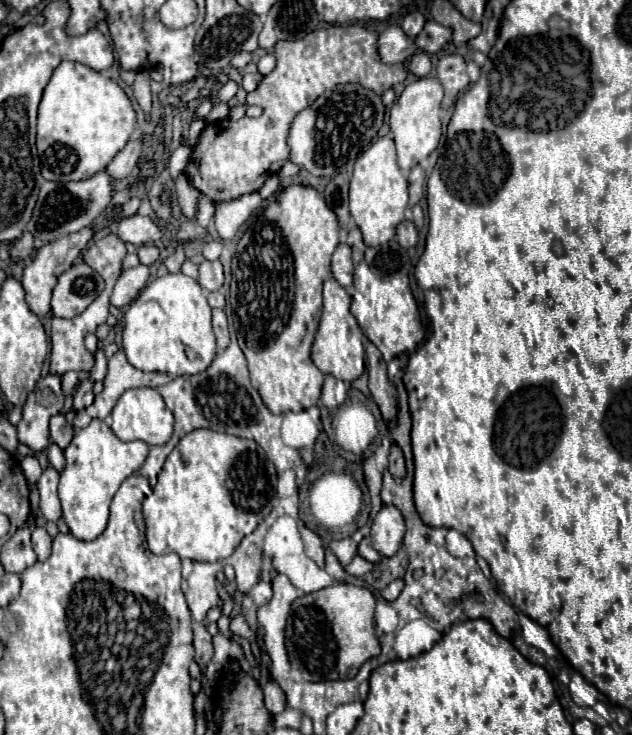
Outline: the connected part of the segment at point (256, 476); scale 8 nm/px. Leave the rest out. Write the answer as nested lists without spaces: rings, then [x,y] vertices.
[[[204,428],[194,430],[186,434],[166,458],[153,488],[152,498],[143,501],[142,513],[146,520],[148,548],[152,554],[174,552],[180,558],[190,558],[194,562],[218,562],[228,558],[240,540],[270,514],[274,500],[276,468],[254,440],[244,440]]]

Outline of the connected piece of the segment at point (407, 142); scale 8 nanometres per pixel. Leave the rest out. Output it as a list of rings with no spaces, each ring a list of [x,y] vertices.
[[[418,78],[408,84],[400,98],[390,110],[390,132],[398,150],[398,166],[408,174],[420,160],[436,150],[440,142],[440,102],[442,102],[442,84],[436,78]]]

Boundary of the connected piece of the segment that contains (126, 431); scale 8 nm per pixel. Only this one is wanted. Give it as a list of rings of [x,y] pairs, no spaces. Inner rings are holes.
[[[132,388],[126,390],[114,410],[112,410],[112,430],[114,434],[128,442],[128,440],[144,440],[150,446],[162,446],[170,440],[172,436],[172,426],[174,426],[174,416],[164,404],[164,398],[154,390],[154,388]]]

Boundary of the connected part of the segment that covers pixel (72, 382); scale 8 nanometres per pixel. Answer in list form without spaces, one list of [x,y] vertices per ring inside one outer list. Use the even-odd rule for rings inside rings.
[[[66,372],[62,376],[62,390],[66,394],[66,400],[68,400],[68,406],[70,406],[70,398],[72,398],[72,390],[78,386],[80,382],[80,372]]]

